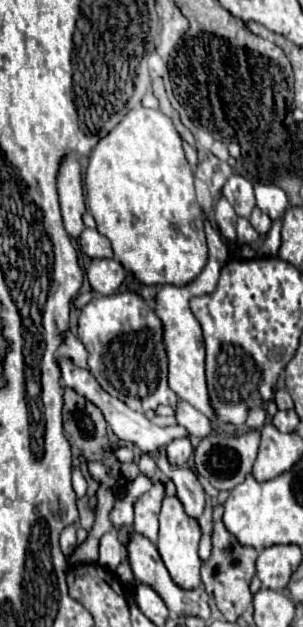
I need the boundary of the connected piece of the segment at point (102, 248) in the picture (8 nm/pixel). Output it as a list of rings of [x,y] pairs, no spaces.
[[[84,228],[80,234],[80,248],[90,258],[112,258],[110,240],[92,228]]]

